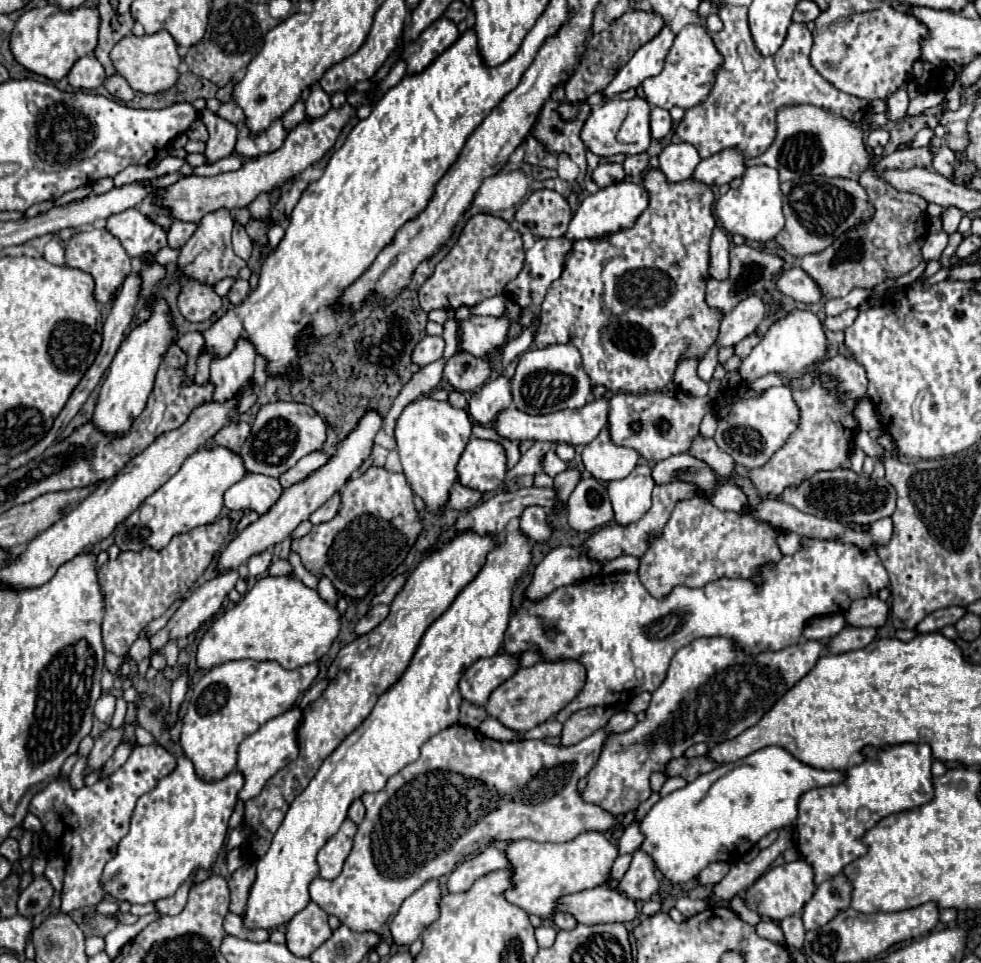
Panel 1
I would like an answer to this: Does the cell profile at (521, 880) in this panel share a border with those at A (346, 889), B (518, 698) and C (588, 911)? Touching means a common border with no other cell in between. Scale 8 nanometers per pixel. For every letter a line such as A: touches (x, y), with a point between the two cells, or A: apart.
A: touches (555, 841)
B: apart
C: touches (572, 894)

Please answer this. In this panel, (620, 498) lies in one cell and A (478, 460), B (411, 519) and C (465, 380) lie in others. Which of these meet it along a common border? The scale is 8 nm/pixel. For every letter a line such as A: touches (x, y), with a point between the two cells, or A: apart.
A: apart
B: apart
C: apart

